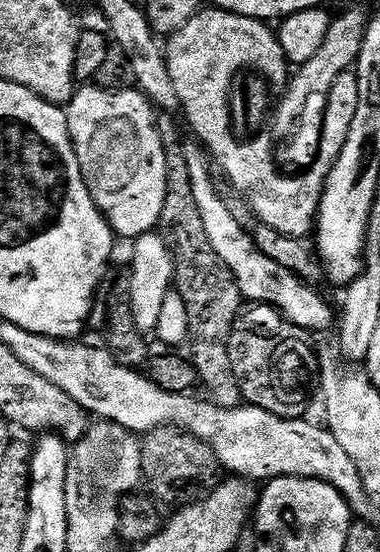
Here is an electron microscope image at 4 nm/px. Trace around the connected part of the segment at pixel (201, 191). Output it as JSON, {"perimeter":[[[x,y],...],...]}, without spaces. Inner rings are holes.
{"perimeter":[[[197,143],[182,144],[184,162],[188,162],[188,178],[192,182],[192,194],[196,196],[196,210],[200,210],[200,218],[204,221],[204,231],[208,234],[208,242],[212,242],[212,250],[220,254],[220,262],[232,270],[232,278],[236,278],[236,286],[240,286],[243,301],[251,305],[268,304],[278,309],[281,315],[292,321],[297,328],[305,328],[307,333],[322,332],[326,327],[333,325],[336,312],[330,309],[330,304],[306,281],[301,280],[296,273],[280,266],[280,262],[272,262],[266,254],[255,246],[253,237],[247,229],[236,222],[224,207],[224,202],[214,189],[215,177],[210,177],[212,164],[207,153]]]}

